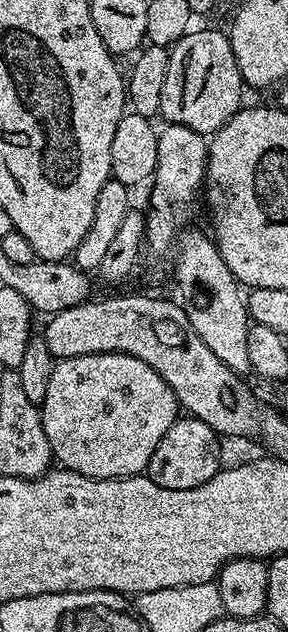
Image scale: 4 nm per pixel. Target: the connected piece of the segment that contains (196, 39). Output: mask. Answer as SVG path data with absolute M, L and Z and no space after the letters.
M215 28L192 30L170 45L169 51L171 57L169 70L165 70L159 116L165 118L167 124L180 124L201 137L210 137L221 130L244 103L243 75L233 54L230 35Z

